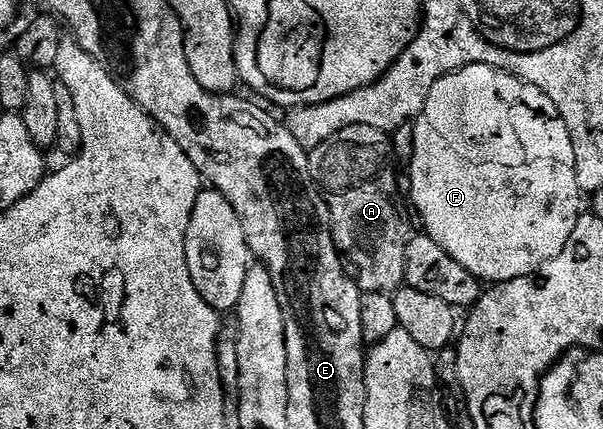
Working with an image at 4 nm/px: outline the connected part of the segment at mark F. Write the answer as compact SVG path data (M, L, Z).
M484 64L466 66L463 70L457 70L455 74L439 78L436 85L428 92L426 106L413 123L413 128L414 151L408 160L411 198L409 201L412 203L413 213L416 218L418 213L424 233L432 240L436 240L436 244L440 244L440 248L444 248L444 252L448 252L448 256L452 256L452 260L460 264L460 268L468 268L468 272L472 272L472 276L476 276L483 283L497 284L517 278L527 278L529 274L537 274L544 264L548 264L553 258L560 256L560 252L564 252L564 244L568 244L568 236L572 236L572 228L576 228L579 217L583 213L584 194L578 189L576 152L572 148L568 128L556 104L552 104L552 100L548 100L548 96L544 96L540 88L491 66Z

